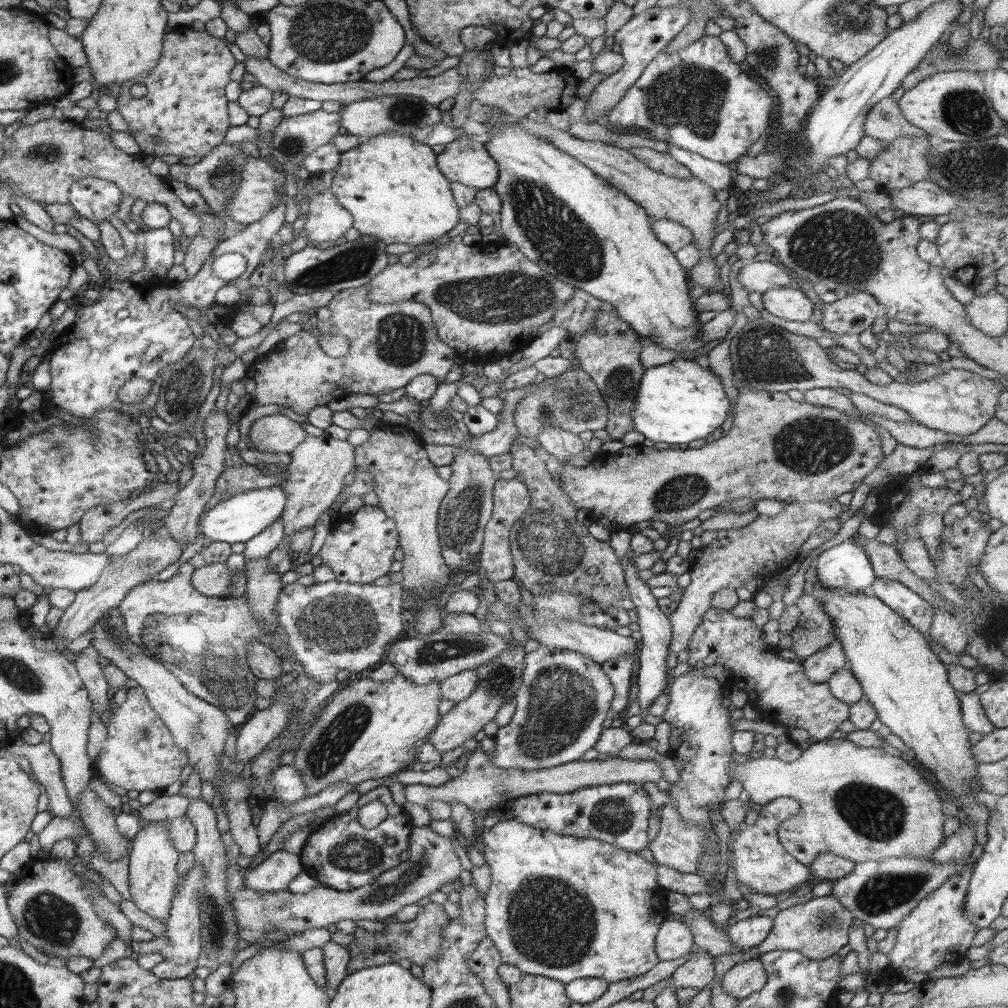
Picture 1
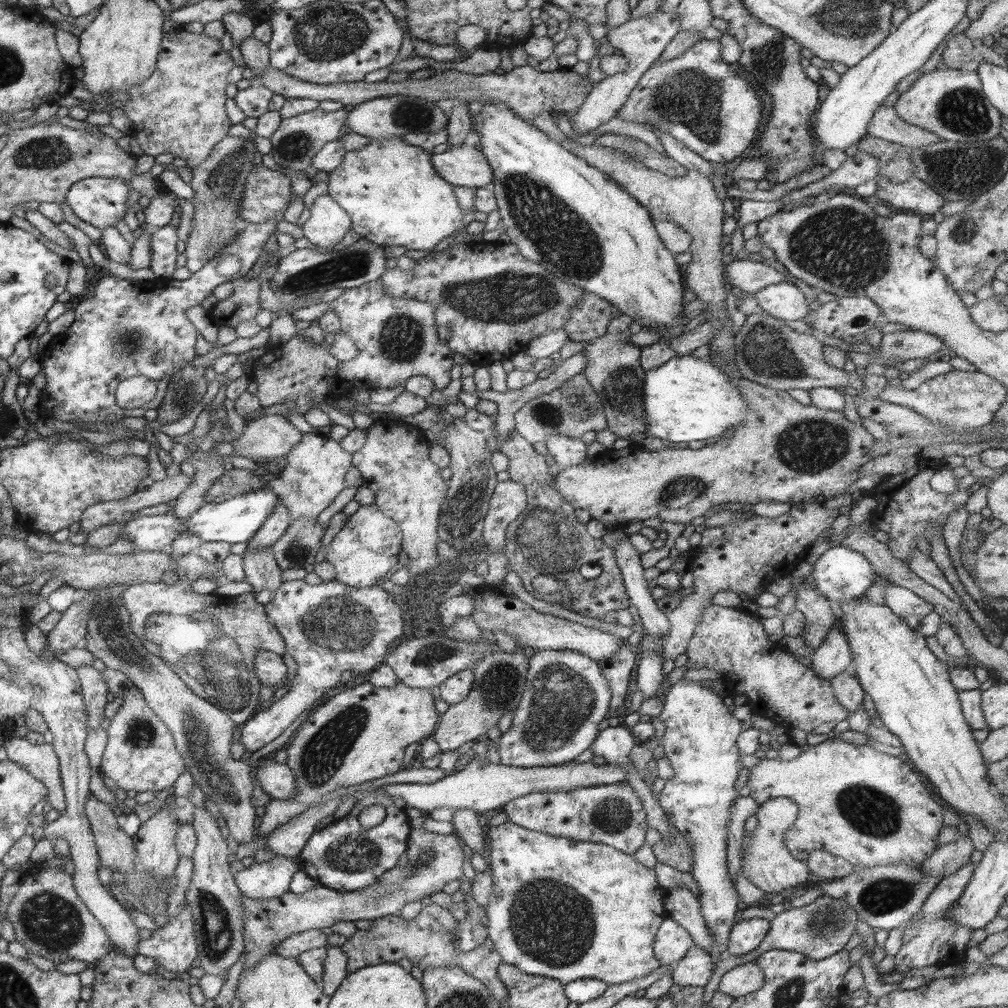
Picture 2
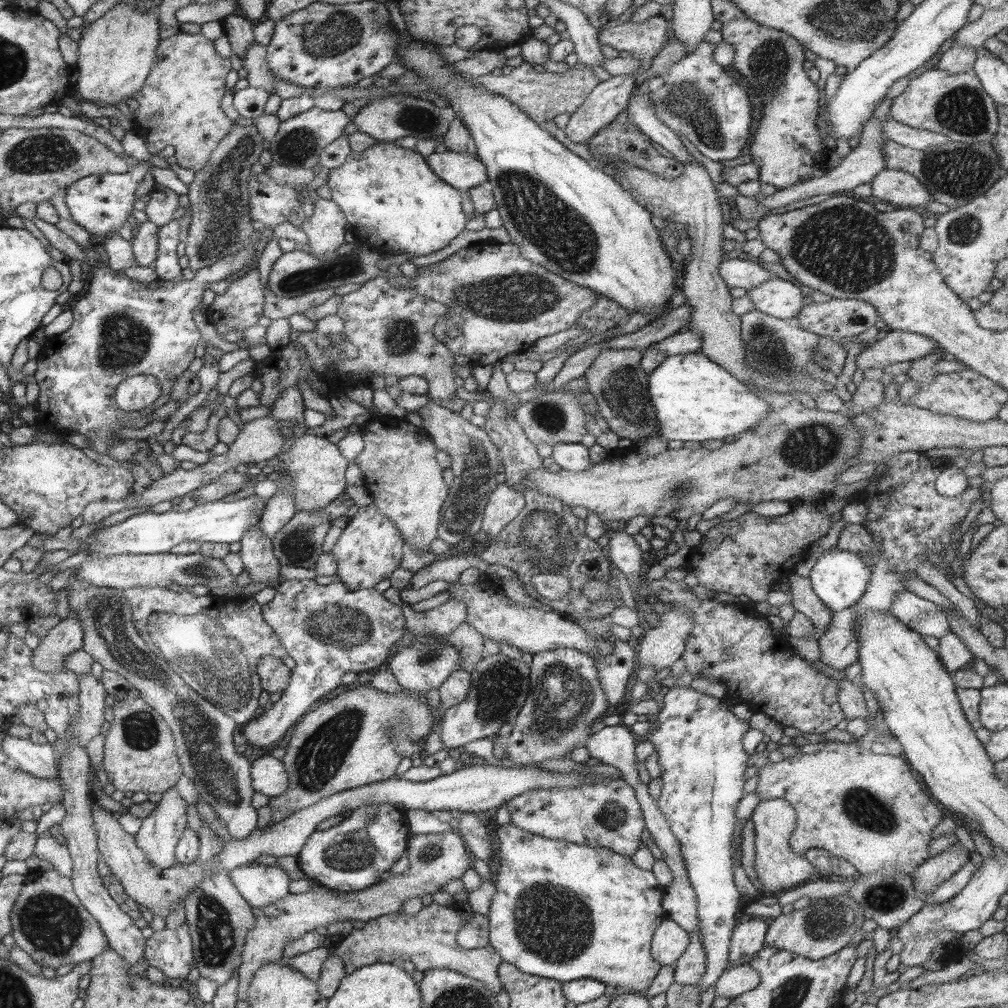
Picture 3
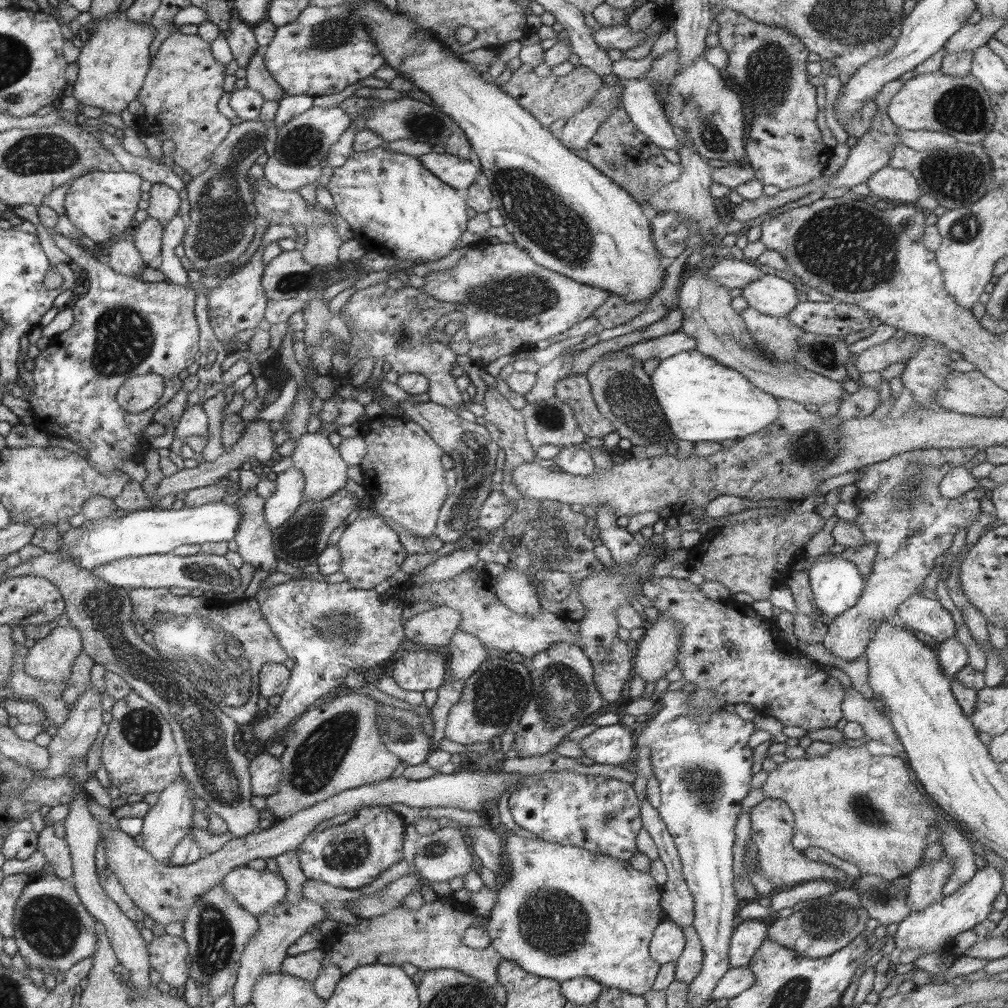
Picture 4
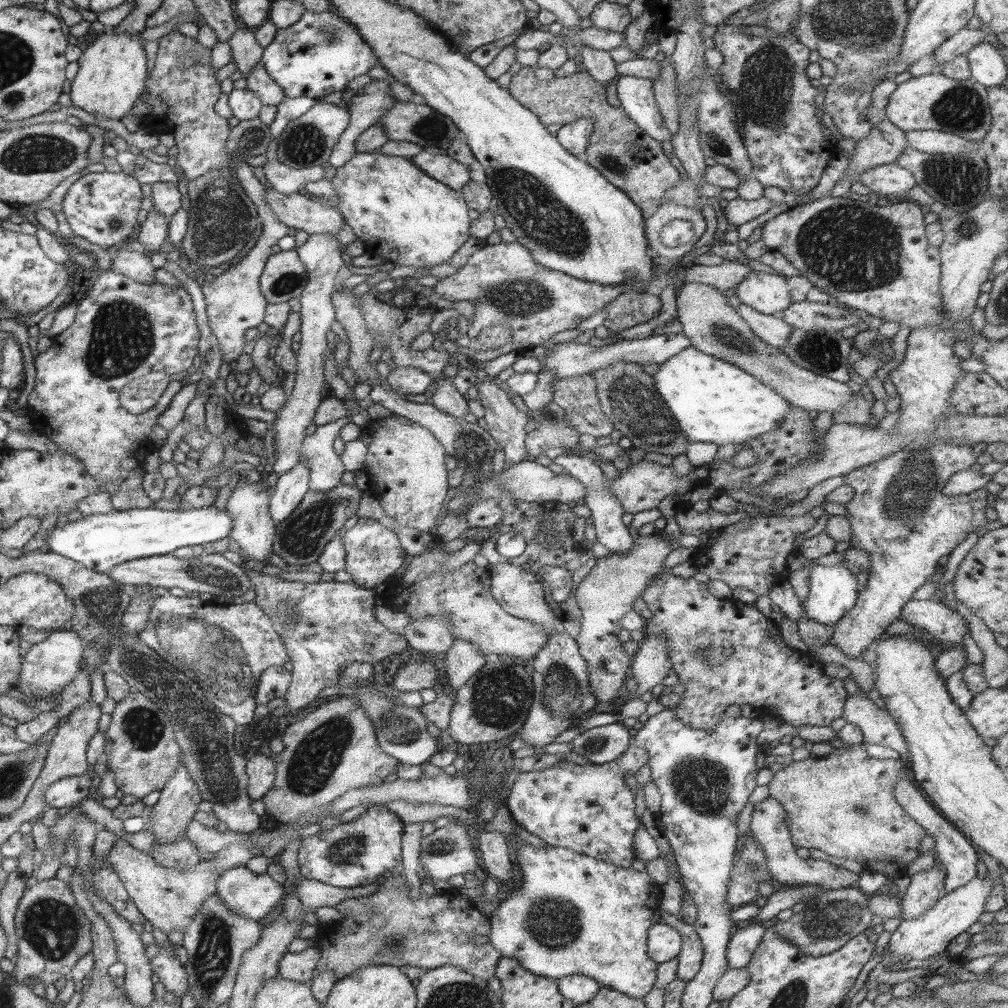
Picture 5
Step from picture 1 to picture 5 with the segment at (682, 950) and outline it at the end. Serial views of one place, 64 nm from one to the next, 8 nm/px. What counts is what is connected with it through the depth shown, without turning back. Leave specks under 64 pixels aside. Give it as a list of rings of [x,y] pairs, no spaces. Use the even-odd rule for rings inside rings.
[[[653,924],[647,932],[647,956],[657,962],[675,960],[681,952],[681,936],[667,924]]]

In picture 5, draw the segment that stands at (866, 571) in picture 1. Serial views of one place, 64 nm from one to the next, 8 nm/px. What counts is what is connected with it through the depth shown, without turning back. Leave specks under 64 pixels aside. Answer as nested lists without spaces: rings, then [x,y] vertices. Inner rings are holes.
[[[811,566],[809,570],[809,596],[803,602],[805,616],[825,626],[837,624],[857,602],[859,596],[857,578],[851,574],[851,566]]]

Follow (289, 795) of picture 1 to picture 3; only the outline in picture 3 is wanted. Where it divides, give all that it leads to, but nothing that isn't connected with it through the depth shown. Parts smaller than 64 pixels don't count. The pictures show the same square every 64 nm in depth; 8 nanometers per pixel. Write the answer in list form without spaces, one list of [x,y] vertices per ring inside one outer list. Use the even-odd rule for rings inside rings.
[[[263,754],[261,758],[253,760],[249,774],[253,780],[251,786],[269,798],[279,798],[289,790],[287,768],[271,754]]]

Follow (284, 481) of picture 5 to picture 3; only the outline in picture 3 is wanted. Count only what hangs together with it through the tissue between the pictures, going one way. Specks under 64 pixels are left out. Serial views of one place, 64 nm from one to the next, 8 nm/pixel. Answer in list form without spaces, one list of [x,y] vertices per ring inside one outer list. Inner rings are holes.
[[[277,492],[271,496],[271,502],[267,502],[267,510],[263,510],[263,520],[259,522],[259,530],[265,538],[273,540],[277,532],[281,532],[283,526],[295,516],[293,514],[293,496],[287,492]]]

